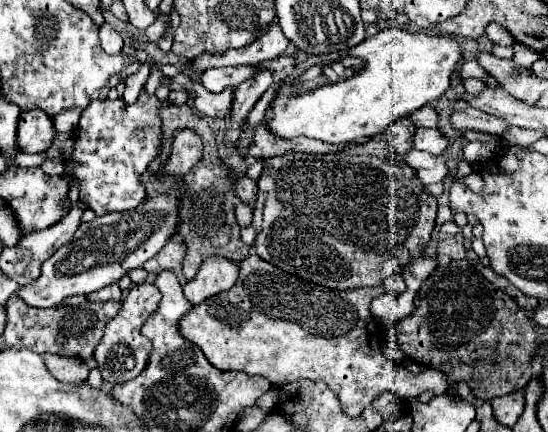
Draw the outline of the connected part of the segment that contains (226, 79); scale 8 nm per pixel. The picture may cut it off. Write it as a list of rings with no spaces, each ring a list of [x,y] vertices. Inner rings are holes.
[[[241,65],[241,67],[219,67],[205,71],[201,75],[201,85],[209,89],[211,93],[221,93],[227,87],[237,89],[241,83],[249,81],[255,73],[259,73],[261,67],[251,67],[251,65]]]

